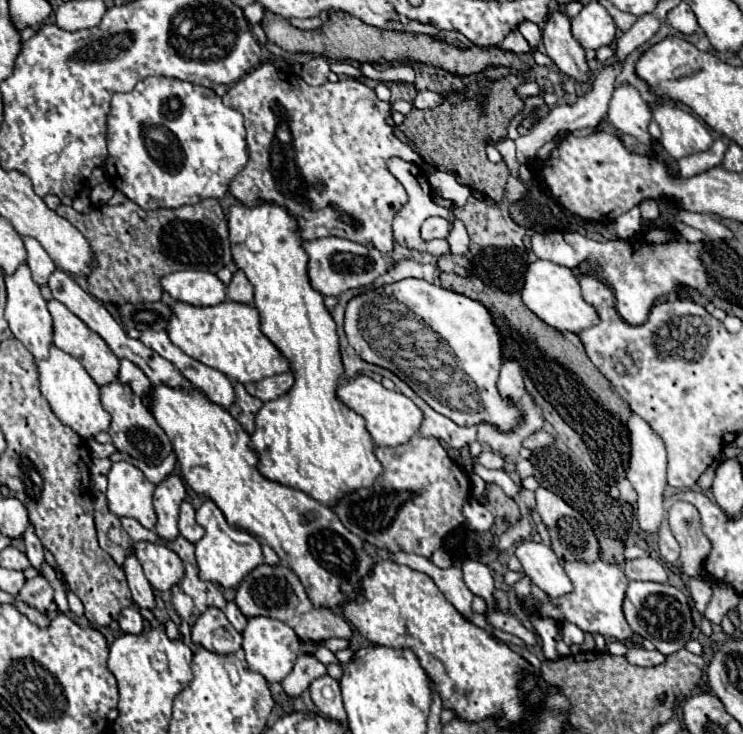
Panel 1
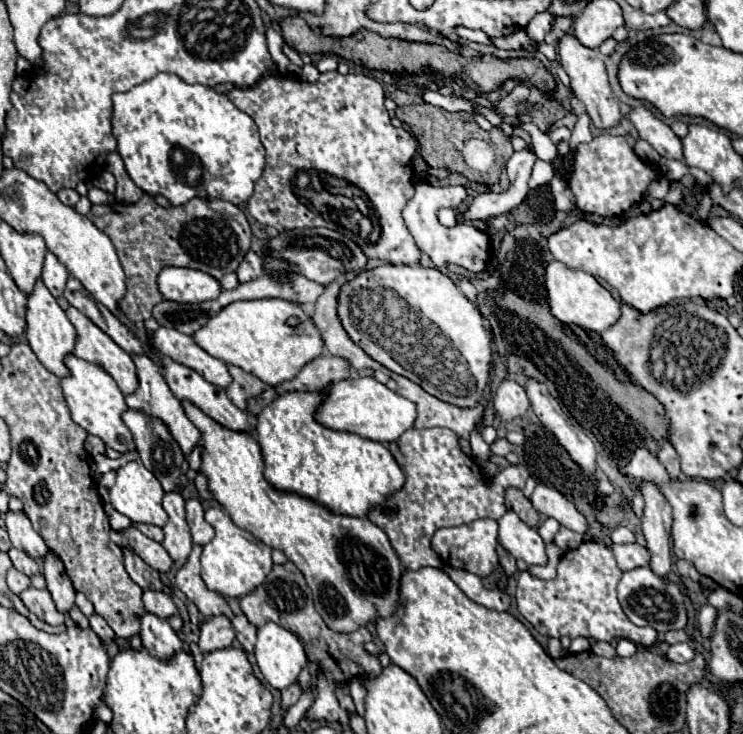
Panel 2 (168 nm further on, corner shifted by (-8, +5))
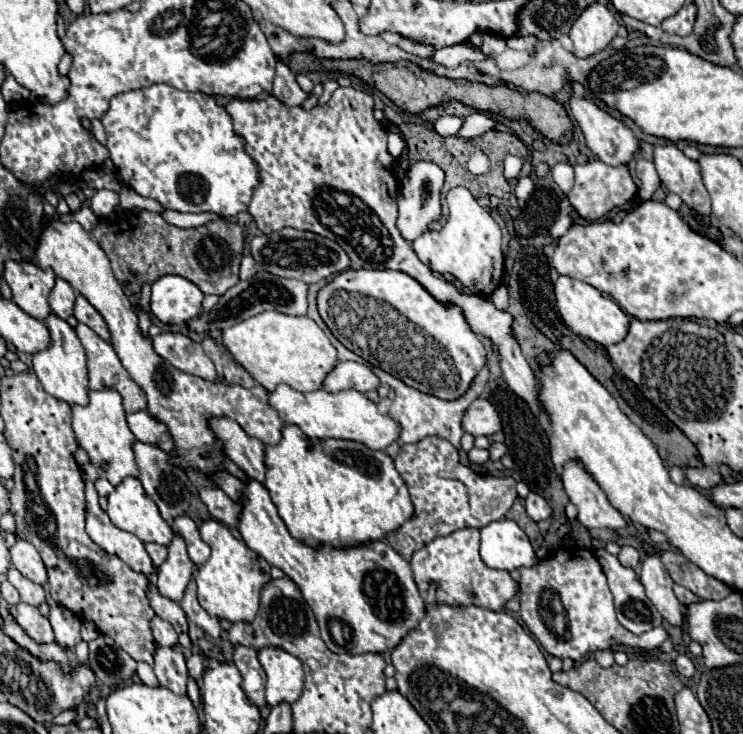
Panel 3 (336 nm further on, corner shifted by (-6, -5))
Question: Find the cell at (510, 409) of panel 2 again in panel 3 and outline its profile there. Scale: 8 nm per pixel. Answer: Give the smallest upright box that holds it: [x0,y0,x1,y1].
[465,398,501,436]

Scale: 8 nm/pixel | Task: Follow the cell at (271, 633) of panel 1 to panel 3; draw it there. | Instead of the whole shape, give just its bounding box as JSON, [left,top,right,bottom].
[259,646,303,704]

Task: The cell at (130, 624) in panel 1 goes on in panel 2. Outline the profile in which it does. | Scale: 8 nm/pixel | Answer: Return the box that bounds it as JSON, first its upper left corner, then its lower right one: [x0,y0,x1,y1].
[141,612,183,662]

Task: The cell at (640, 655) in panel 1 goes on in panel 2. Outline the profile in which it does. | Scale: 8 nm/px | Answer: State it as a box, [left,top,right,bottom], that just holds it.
[667,642,695,662]

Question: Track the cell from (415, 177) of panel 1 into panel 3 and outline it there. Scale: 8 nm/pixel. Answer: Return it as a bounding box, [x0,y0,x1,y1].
[413,186,503,296]

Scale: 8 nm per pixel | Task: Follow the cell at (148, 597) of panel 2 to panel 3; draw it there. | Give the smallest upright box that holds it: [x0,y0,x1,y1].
[151,616,177,646]

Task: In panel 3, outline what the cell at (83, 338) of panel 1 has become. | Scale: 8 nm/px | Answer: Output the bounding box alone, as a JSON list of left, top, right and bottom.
[75,324,147,414]

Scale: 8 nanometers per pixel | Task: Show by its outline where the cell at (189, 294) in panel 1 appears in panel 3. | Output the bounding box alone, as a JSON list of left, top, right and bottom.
[151,276,205,324]

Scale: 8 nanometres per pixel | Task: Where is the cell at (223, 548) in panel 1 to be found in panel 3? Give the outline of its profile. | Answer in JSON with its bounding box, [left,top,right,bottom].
[197,520,271,622]

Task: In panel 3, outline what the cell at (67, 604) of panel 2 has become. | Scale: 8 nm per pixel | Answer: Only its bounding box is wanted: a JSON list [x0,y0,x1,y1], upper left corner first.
[49,604,81,646]

